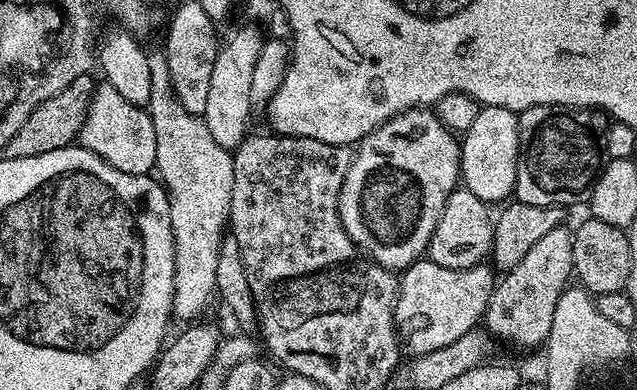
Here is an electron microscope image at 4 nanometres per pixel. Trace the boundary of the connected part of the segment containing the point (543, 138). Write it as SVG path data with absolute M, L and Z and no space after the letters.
M536 106L520 111L517 119L519 128L519 160L517 161L517 183L513 189L516 201L540 206L570 208L576 202L584 203L600 174L605 153L607 118L596 108L579 106Z

